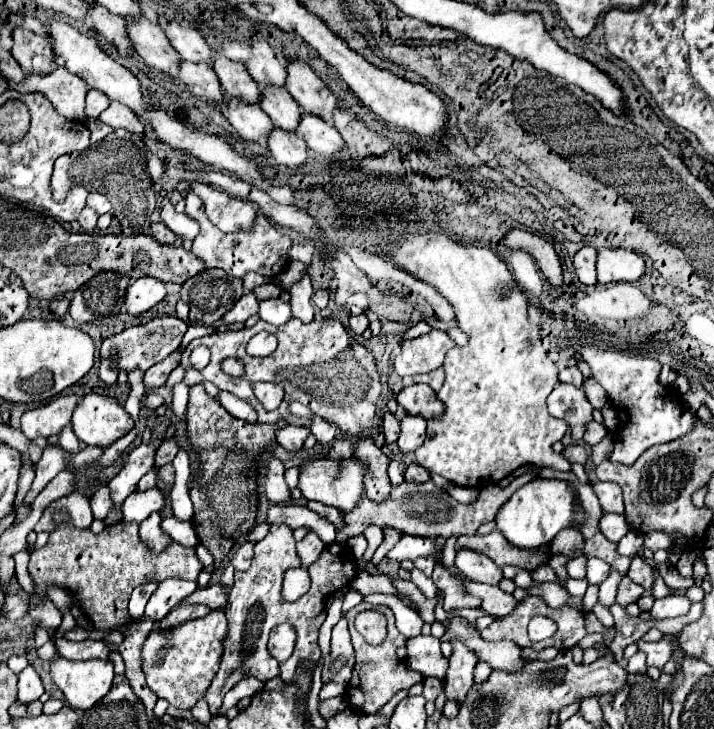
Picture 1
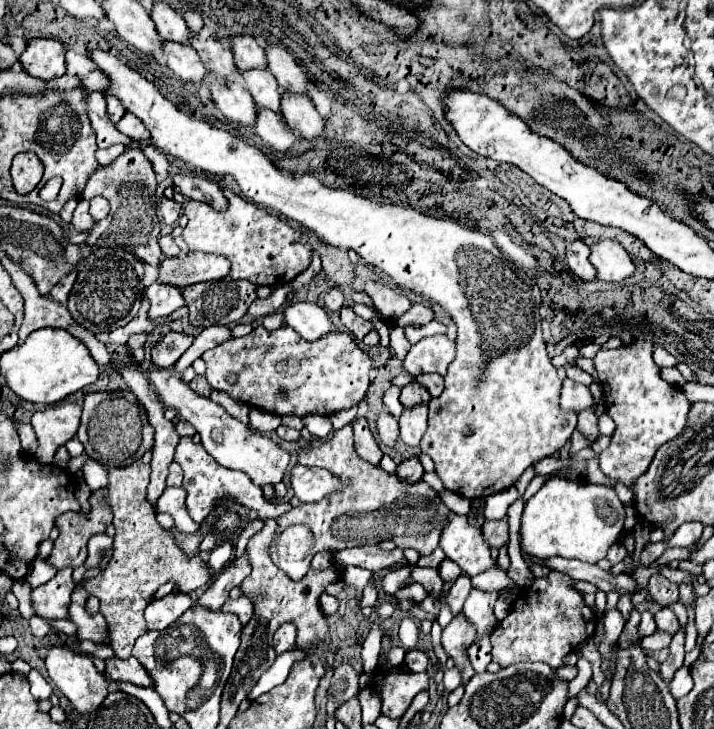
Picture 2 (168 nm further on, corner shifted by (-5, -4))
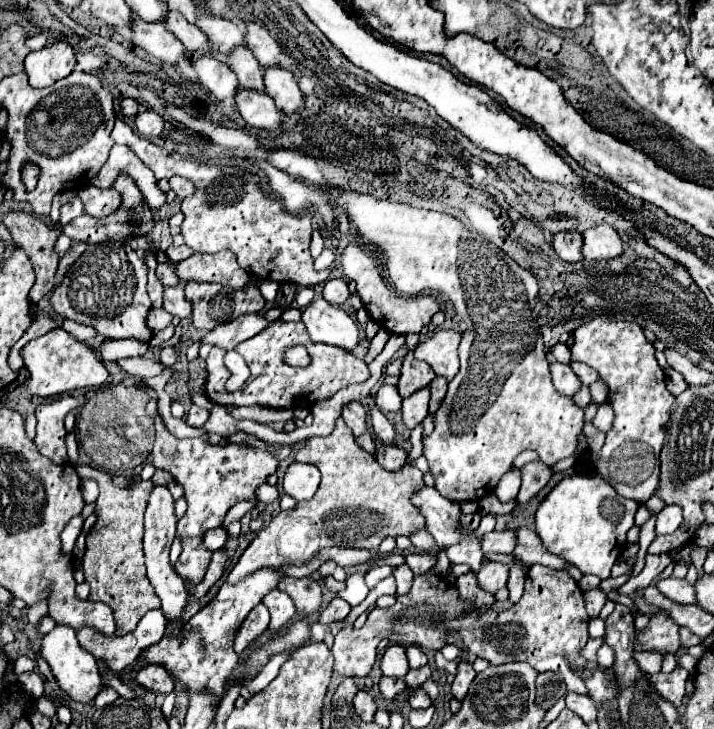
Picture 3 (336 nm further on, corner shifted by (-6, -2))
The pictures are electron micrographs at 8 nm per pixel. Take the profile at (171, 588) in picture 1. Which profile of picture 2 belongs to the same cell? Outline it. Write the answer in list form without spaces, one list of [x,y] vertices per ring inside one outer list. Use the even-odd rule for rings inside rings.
[[[172,592],[172,594],[164,596],[164,598],[152,600],[146,606],[146,612],[144,612],[148,630],[164,630],[164,628],[168,628],[190,606],[192,606],[192,600],[184,592]]]

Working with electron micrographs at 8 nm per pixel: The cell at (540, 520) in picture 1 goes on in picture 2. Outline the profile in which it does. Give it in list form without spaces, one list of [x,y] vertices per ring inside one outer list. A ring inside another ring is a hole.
[[[550,478],[524,506],[522,514],[522,548],[536,556],[560,556],[568,560],[582,560],[596,564],[606,558],[606,552],[624,534],[626,510],[616,496],[614,486],[580,484],[568,478]]]

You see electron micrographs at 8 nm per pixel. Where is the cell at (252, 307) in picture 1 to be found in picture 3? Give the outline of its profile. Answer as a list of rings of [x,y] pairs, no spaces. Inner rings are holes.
[[[325,248],[323,254],[317,260],[314,260],[314,268],[317,271],[321,271],[329,268],[333,262],[335,262],[335,254],[329,248]]]

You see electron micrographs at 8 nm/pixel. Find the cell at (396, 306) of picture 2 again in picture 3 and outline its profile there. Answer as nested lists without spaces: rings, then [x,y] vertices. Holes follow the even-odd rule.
[[[351,242],[345,250],[343,250],[343,258],[341,258],[341,274],[345,278],[351,278],[357,284],[357,292],[363,300],[365,310],[371,314],[371,320],[385,328],[391,334],[419,334],[423,326],[429,324],[431,316],[439,310],[439,304],[435,298],[429,296],[421,296],[421,298],[399,298],[395,291],[383,282],[381,274],[379,274],[379,262],[371,256],[371,252],[359,244],[359,242]]]

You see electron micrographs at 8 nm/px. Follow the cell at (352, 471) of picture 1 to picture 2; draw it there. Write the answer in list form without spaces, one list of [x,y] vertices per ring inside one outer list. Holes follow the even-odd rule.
[[[296,464],[290,470],[290,488],[300,502],[318,502],[340,490],[340,480],[322,468]]]

